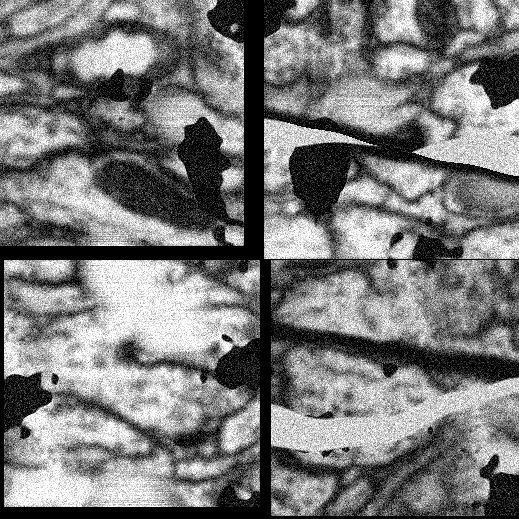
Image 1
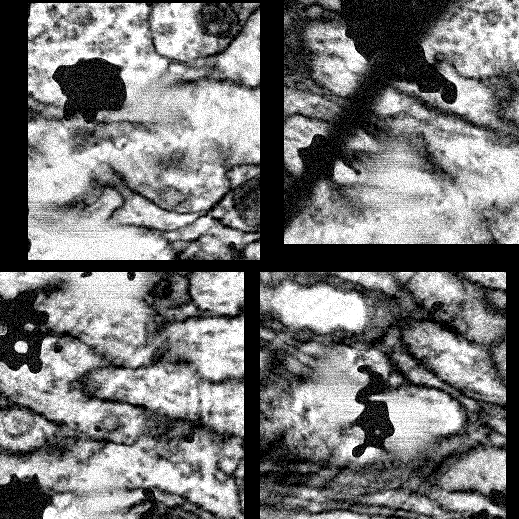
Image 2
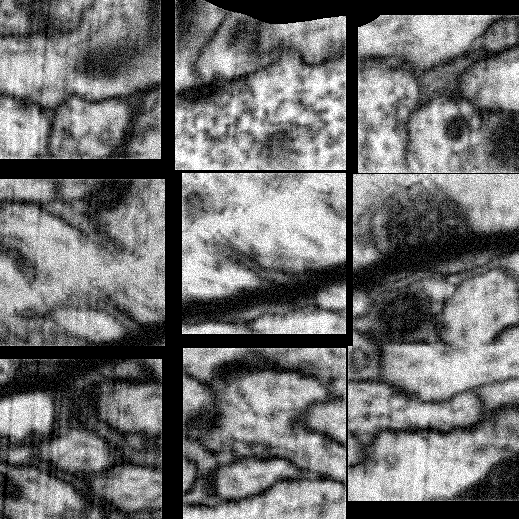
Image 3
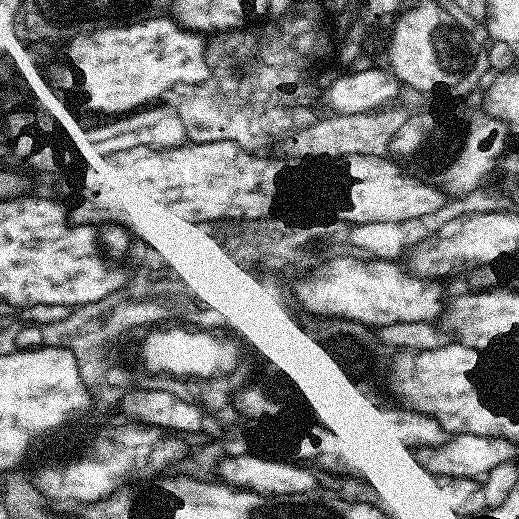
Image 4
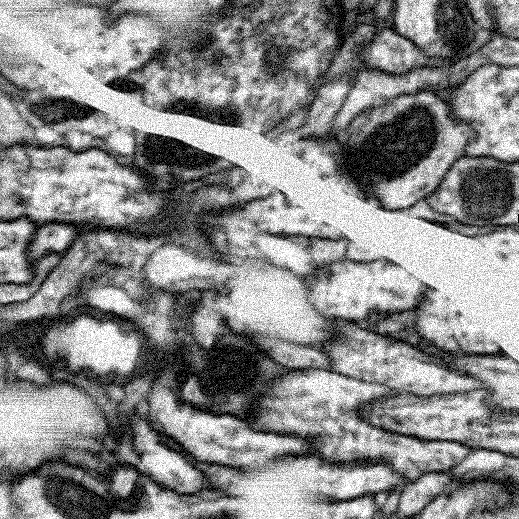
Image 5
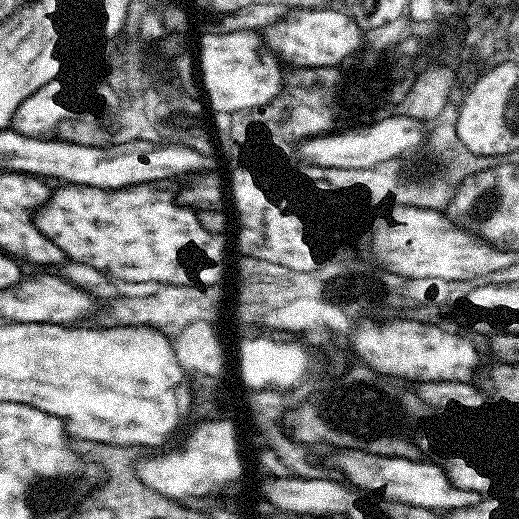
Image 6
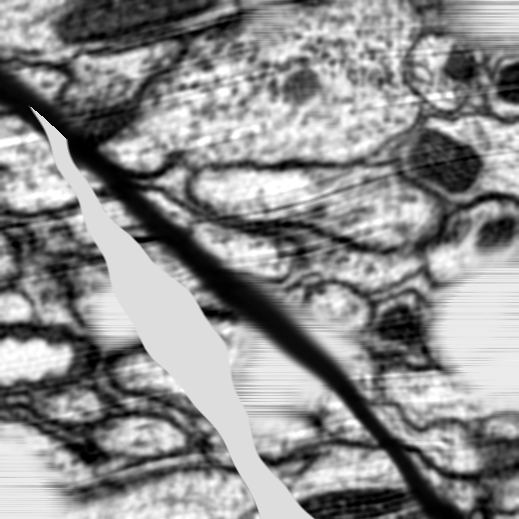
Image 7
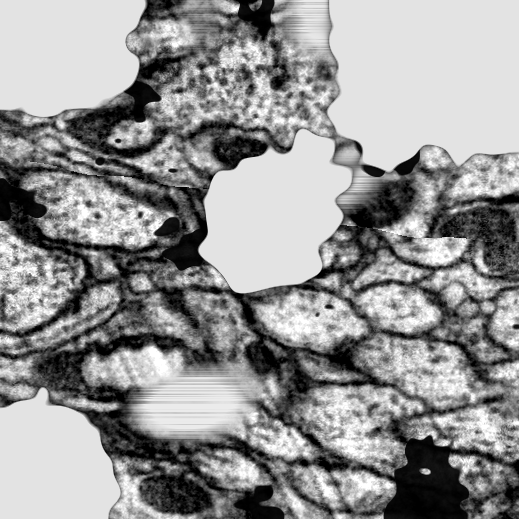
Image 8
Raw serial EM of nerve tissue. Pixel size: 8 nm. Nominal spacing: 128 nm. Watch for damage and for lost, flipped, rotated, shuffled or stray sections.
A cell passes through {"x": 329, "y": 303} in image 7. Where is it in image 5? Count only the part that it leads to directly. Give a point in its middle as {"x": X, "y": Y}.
{"x": 351, "y": 291}

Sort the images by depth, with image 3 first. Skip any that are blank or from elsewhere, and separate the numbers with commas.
3, 7, 2, 8, 1, 5, 4, 6

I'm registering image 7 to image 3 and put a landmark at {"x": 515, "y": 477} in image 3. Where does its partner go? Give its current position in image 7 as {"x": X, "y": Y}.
{"x": 460, "y": 504}

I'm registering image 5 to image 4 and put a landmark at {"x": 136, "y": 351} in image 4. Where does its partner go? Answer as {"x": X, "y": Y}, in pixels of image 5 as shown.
{"x": 79, "y": 343}

